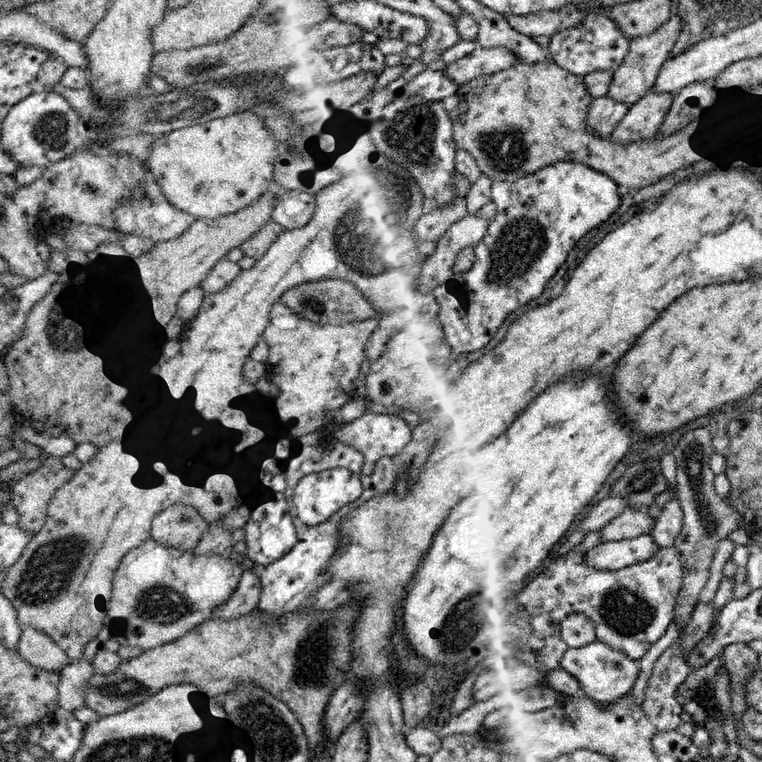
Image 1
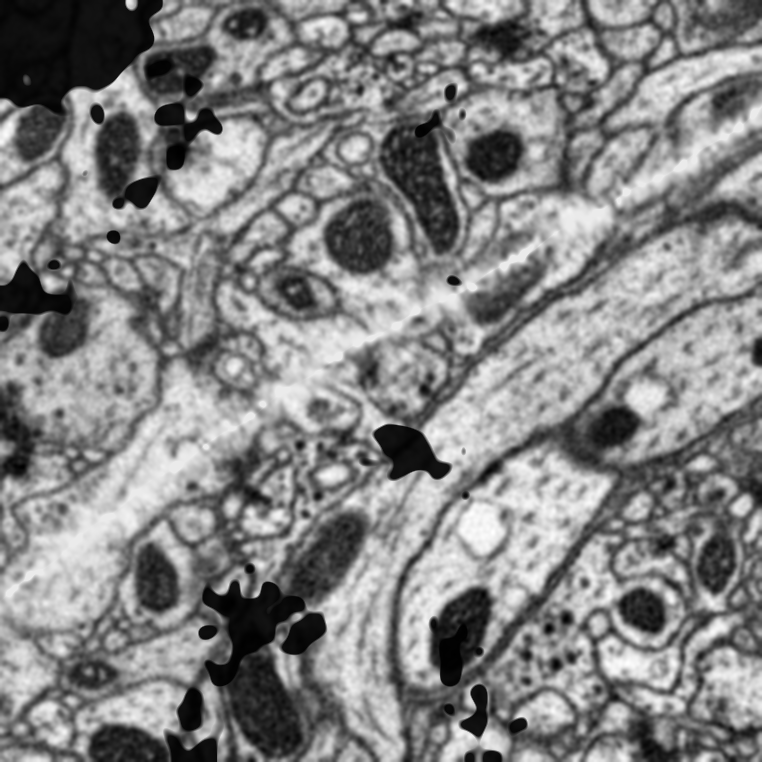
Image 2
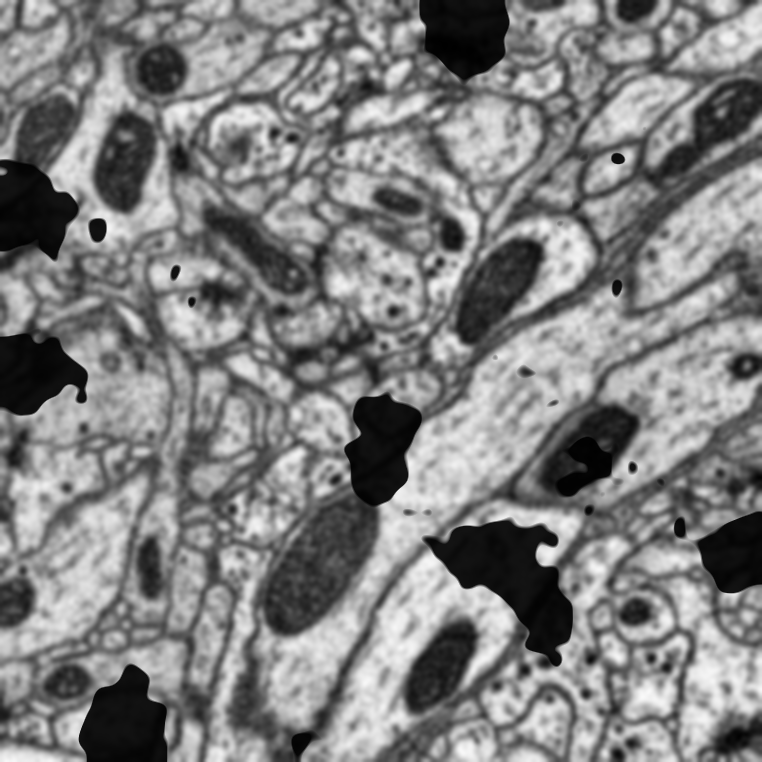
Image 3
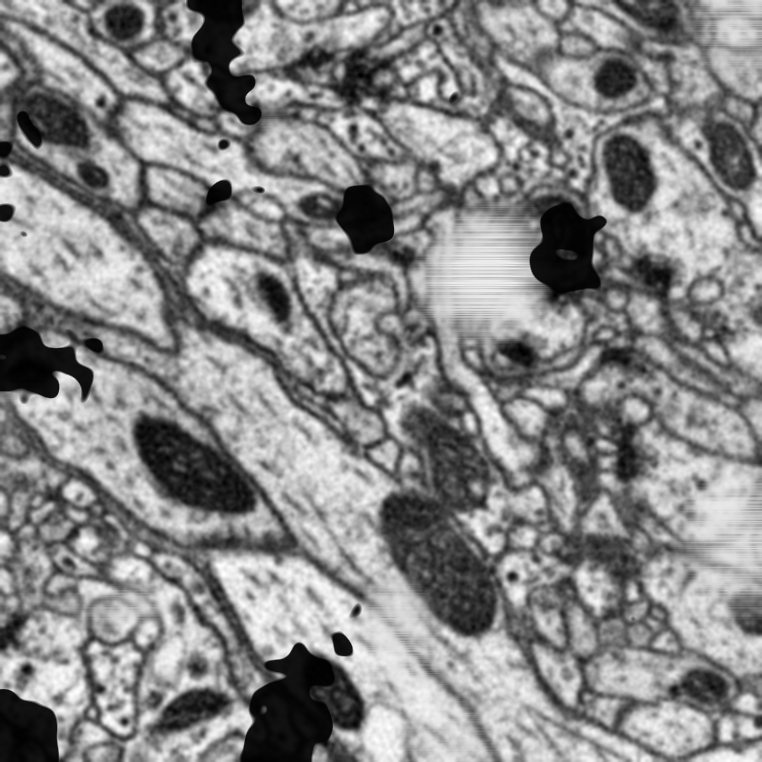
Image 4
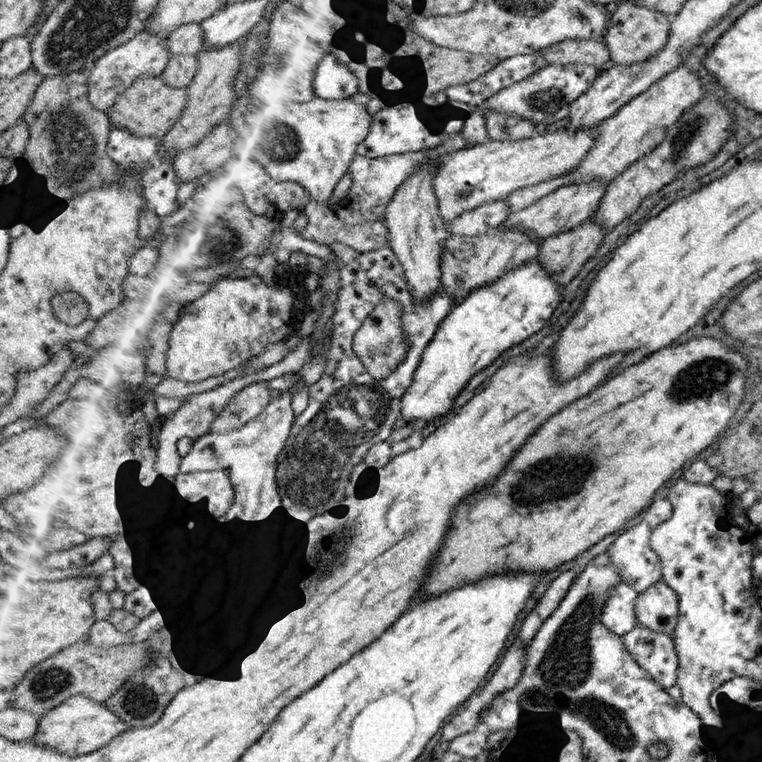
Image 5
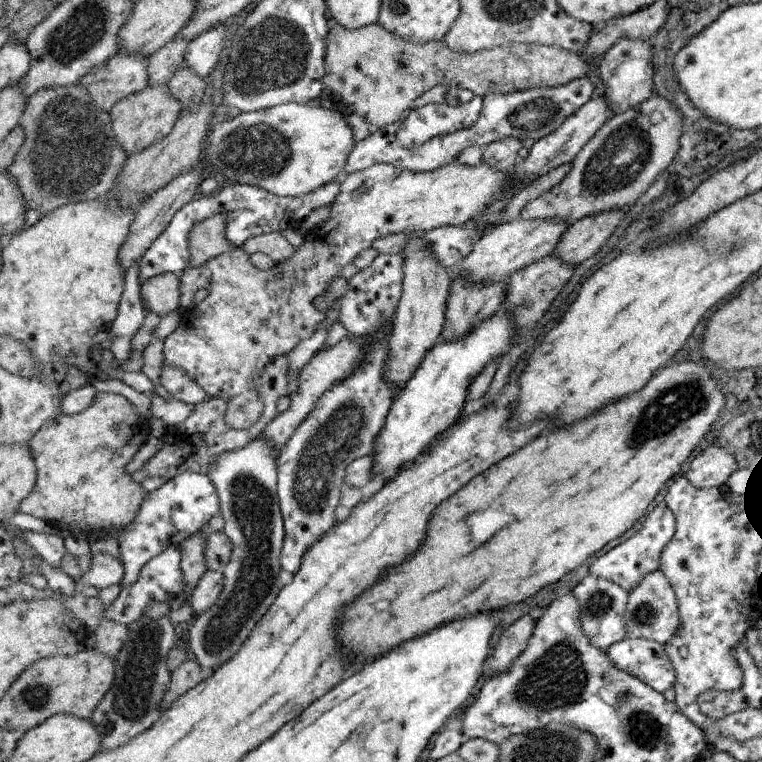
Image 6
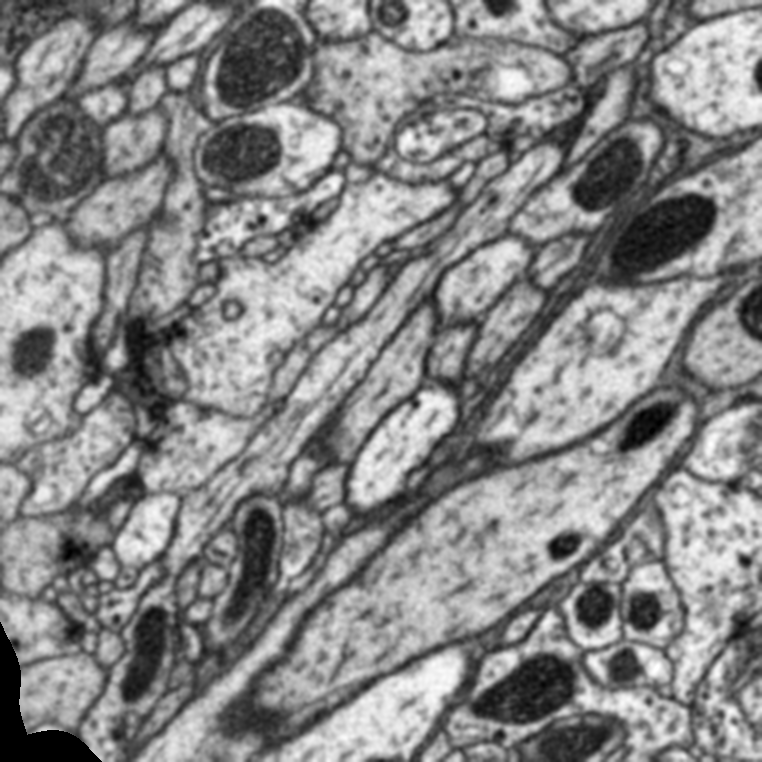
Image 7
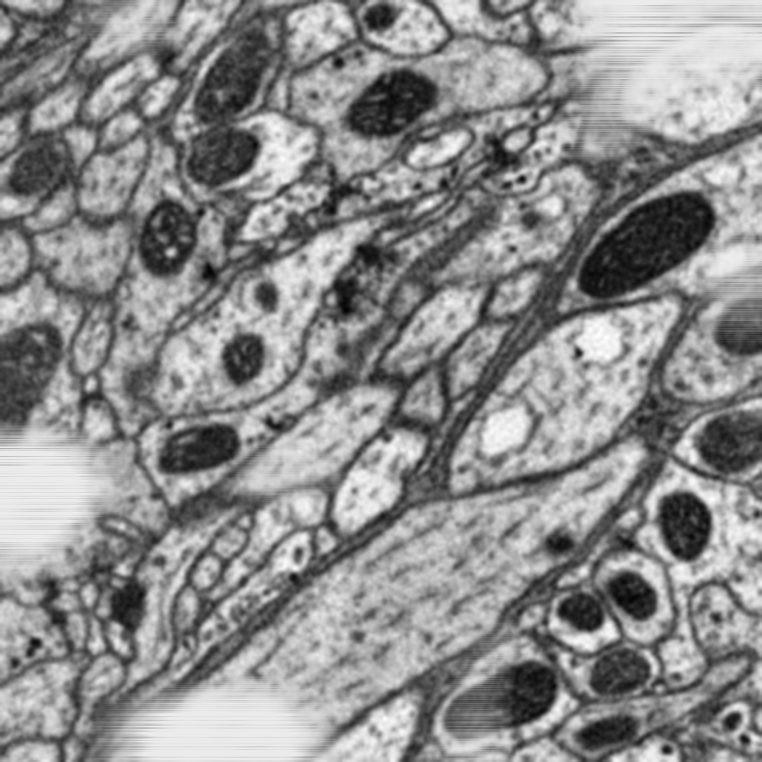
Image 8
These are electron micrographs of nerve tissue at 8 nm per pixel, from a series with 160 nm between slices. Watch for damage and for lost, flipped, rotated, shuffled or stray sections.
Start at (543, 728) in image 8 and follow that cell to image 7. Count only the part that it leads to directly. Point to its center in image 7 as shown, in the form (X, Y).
(519, 690)

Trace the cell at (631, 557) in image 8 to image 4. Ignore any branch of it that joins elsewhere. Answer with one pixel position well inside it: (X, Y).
(110, 621)

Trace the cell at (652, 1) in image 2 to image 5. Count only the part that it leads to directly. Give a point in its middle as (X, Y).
(636, 35)

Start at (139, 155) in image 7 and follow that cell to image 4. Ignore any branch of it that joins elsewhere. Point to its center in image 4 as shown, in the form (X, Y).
(608, 81)

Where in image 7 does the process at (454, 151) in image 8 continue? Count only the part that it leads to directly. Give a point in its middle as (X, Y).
(433, 136)

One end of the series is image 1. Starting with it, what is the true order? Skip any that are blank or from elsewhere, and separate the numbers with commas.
1, 2, 3, 4, 5, 6, 7, 8

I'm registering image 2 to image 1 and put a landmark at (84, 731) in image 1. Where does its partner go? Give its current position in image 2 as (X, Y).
(90, 718)

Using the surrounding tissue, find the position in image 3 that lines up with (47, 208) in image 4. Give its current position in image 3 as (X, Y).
(714, 208)

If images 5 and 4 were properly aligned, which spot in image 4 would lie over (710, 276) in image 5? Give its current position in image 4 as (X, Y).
(55, 284)

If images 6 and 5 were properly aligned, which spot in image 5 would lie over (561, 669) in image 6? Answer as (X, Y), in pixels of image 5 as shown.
(565, 661)

